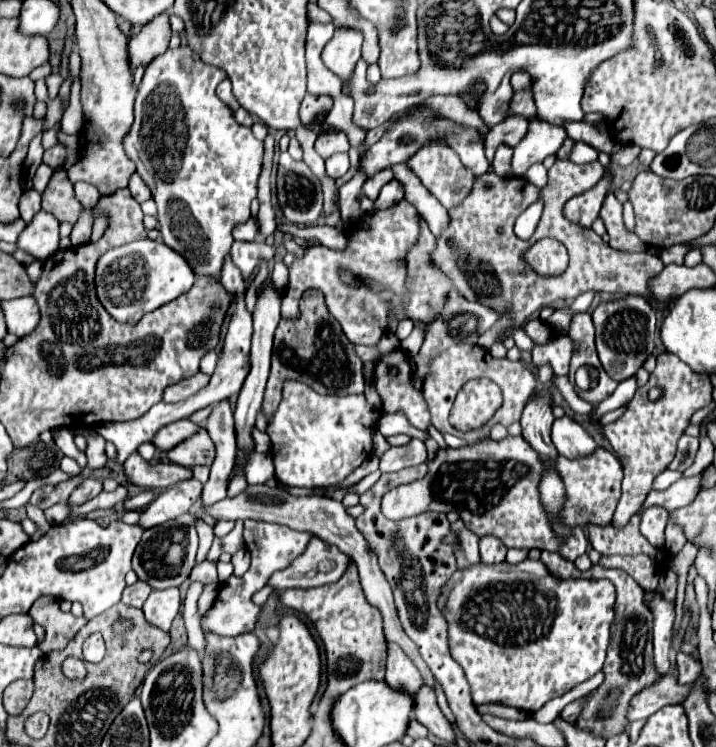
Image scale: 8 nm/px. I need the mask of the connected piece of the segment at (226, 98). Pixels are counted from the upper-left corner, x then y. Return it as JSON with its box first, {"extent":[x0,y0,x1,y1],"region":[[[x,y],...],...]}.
{"extent":[218,79,240,111],"region":[[[224,79],[220,85],[218,85],[218,97],[232,109],[232,111],[236,111],[240,105],[238,105],[238,101],[236,101],[236,97],[232,95],[232,85],[230,85],[230,79]]]}

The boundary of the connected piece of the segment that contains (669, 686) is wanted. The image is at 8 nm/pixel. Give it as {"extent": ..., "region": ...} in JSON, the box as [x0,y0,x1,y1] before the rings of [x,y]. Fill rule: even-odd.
{"extent":[628,673,694,721],"region":[[[668,673],[666,677],[662,677],[660,681],[656,681],[654,685],[650,685],[646,691],[640,691],[634,697],[634,703],[630,703],[630,713],[628,719],[636,721],[636,719],[648,719],[656,709],[662,709],[664,705],[674,705],[674,703],[682,703],[694,683],[690,685],[678,685],[676,675]]]}

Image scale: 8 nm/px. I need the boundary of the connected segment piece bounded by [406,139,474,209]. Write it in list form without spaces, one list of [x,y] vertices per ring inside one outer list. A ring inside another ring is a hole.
[[[430,139],[426,141],[408,161],[406,165],[410,167],[410,171],[414,171],[414,175],[422,181],[422,185],[446,207],[454,207],[458,201],[464,199],[464,195],[468,195],[472,181],[474,181],[474,173],[470,169],[466,169],[458,155],[454,155],[454,151],[450,151],[450,147],[444,141],[438,139]]]

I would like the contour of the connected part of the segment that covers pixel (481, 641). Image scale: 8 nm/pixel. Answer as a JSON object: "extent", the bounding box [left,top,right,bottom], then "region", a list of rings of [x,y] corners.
{"extent":[444,559,614,713],"region":[[[532,559],[516,565],[498,563],[498,567],[476,563],[466,571],[456,571],[444,595],[452,657],[462,665],[476,705],[500,703],[534,713],[546,701],[568,693],[602,669],[614,619],[614,585],[610,581],[560,581],[548,575],[542,561]]]}

